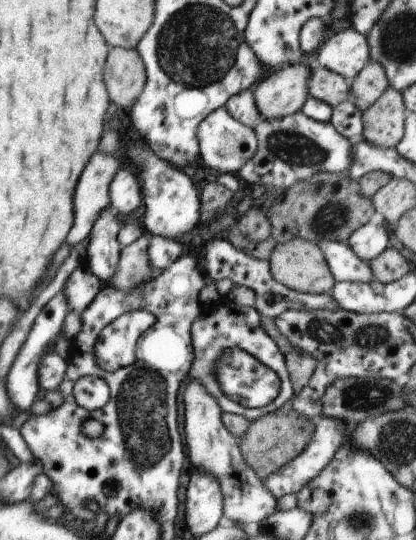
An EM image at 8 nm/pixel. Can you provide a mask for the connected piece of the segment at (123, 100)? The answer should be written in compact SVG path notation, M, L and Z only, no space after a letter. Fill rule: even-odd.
M116 47L106 65L106 81L110 81L110 97L120 106L131 109L147 84L144 60L137 48Z

